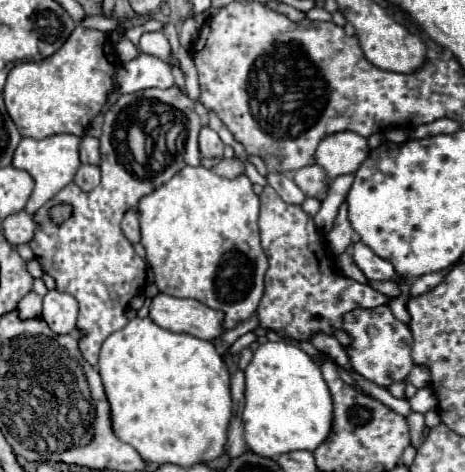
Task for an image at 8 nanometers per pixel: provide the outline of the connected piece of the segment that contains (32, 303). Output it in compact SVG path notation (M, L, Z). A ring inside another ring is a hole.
M31 291L31 293L27 293L27 295L21 299L21 303L19 303L17 309L19 309L21 319L37 317L37 315L41 315L41 297Z

